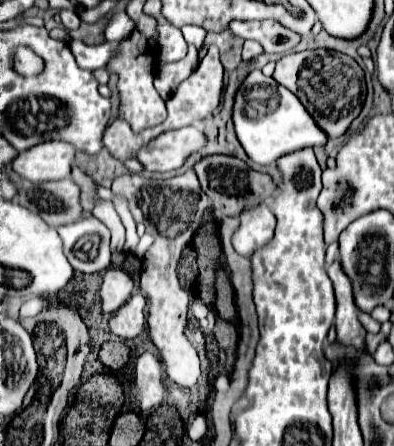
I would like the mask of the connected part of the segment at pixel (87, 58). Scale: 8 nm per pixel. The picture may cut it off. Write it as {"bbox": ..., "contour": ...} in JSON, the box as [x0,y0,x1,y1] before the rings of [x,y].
{"bbox":[69,41,117,71],"contour":[[[69,41],[69,47],[73,51],[77,65],[81,69],[93,71],[93,69],[103,67],[107,63],[107,59],[111,59],[117,43],[101,43],[101,45],[91,47],[91,45],[85,45],[83,41]]]}

